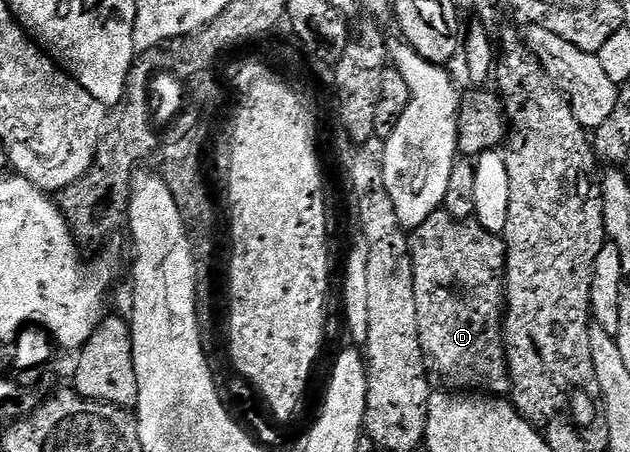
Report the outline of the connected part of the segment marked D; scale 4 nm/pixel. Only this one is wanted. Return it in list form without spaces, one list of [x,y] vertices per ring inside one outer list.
[[[440,211],[429,215],[425,223],[410,230],[411,262],[413,263],[413,291],[417,299],[417,327],[423,348],[423,360],[427,363],[427,372],[436,382],[440,381],[447,391],[474,391],[479,395],[507,395],[511,391],[511,377],[507,373],[507,351],[503,348],[503,319],[505,316],[505,290],[507,288],[507,244],[497,233],[485,231],[479,222],[470,219],[455,219],[447,212]]]

